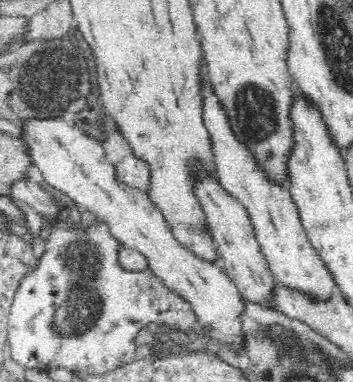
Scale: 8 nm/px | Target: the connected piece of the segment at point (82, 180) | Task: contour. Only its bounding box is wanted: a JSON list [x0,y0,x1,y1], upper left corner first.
[19,116,244,348]

